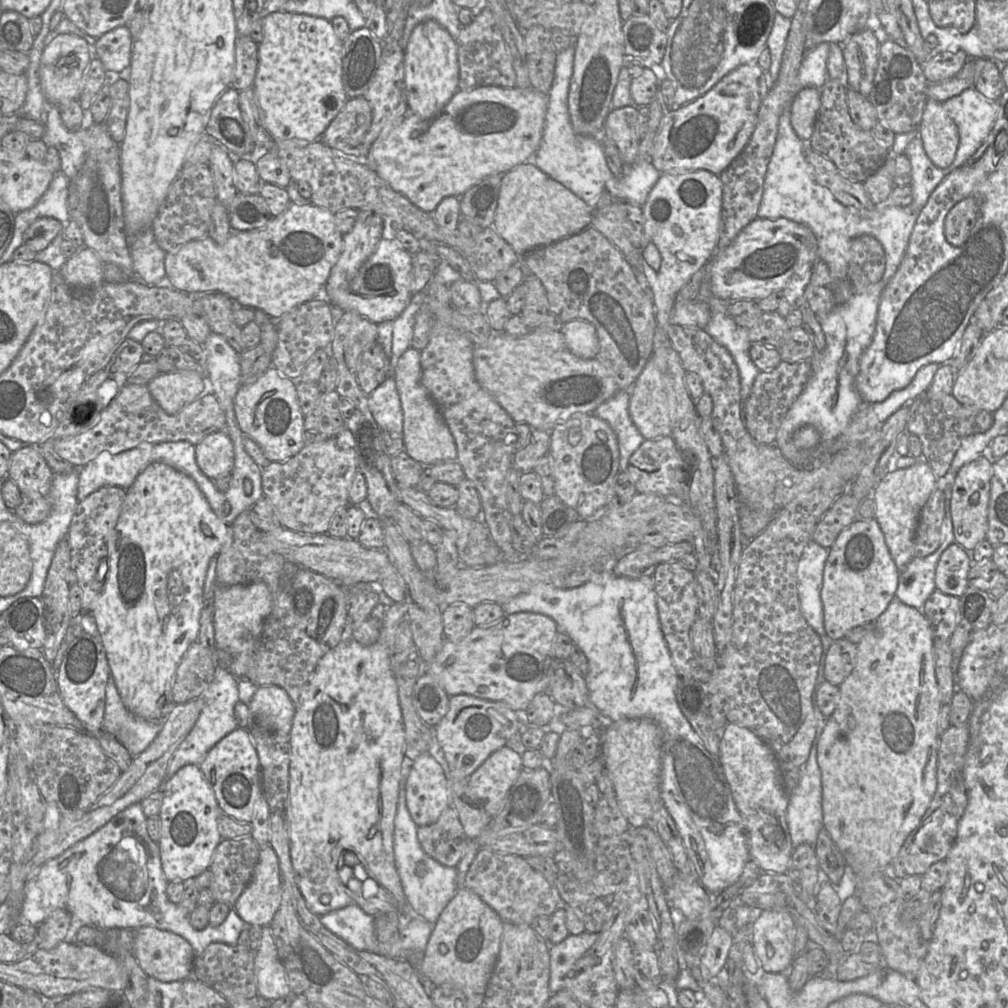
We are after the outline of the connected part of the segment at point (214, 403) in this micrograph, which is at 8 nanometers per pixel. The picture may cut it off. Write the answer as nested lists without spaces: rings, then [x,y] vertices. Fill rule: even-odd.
[[[126,384],[104,408],[91,429],[76,436],[56,440],[52,451],[75,468],[81,468],[102,452],[115,455],[144,442],[188,441],[197,445],[207,435],[225,429],[225,414],[211,390],[207,390],[206,394],[184,406],[176,414],[170,415],[154,400],[147,385]]]

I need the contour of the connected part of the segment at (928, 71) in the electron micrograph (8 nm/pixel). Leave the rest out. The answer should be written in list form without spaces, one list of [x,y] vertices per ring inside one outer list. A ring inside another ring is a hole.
[[[962,50],[943,52],[921,63],[921,67],[928,83],[938,83],[955,76],[969,59]]]

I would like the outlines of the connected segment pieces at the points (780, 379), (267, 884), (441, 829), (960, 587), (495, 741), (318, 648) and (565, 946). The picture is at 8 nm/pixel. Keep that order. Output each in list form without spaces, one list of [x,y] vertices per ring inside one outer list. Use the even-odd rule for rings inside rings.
[[[781,360],[775,368],[759,371],[748,397],[742,402],[744,425],[754,440],[775,444],[777,431],[786,413],[804,390],[810,375],[810,361],[788,363]]]
[[[270,844],[261,846],[253,877],[233,909],[249,925],[270,926],[281,903],[282,878]]]
[[[448,807],[436,822],[418,827],[417,838],[426,854],[447,867],[457,866],[468,841],[452,807]]]
[[[957,543],[950,544],[941,554],[935,575],[936,589],[946,595],[961,597],[969,586],[972,552]]]
[[[458,694],[449,698],[448,711],[433,729],[453,779],[465,779],[496,750],[519,732],[517,712],[503,702]]]
[[[249,510],[241,512],[230,528],[231,545],[217,555],[217,584],[232,586],[262,581],[271,592],[273,606],[256,645],[236,656],[217,649],[216,667],[229,670],[237,680],[248,679],[257,686],[277,685],[283,688],[296,710],[303,687],[319,660],[341,641],[348,622],[347,597],[333,580],[300,567],[271,550],[261,540],[263,531],[252,523]]]
[[[584,931],[578,935],[569,934],[563,941],[550,944],[549,990],[551,994],[564,989],[565,977],[597,938],[597,933]]]

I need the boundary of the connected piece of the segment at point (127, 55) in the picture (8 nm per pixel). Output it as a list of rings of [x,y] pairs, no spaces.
[[[127,25],[119,26],[99,37],[93,46],[94,56],[103,64],[105,71],[120,73],[131,64],[133,39]]]

